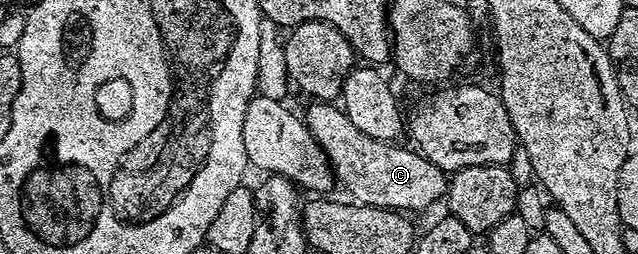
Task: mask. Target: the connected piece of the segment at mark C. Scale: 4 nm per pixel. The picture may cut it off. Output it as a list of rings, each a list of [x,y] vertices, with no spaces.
[[[315,101],[305,114],[307,128],[327,154],[334,176],[343,182],[350,198],[365,207],[385,207],[388,211],[412,213],[444,198],[448,176],[433,161],[410,146],[398,147],[398,142],[386,143],[361,133],[343,112],[342,106],[331,101]]]

